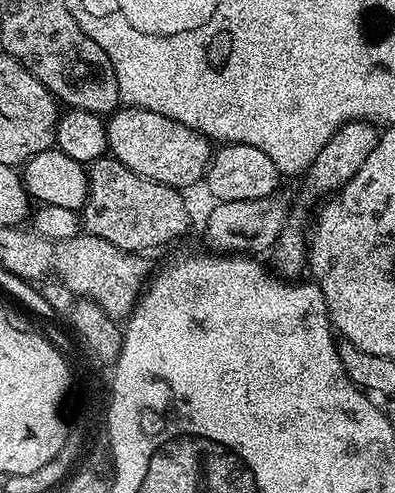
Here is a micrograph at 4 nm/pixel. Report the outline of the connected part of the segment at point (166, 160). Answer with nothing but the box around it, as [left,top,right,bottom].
[105,105,210,188]

